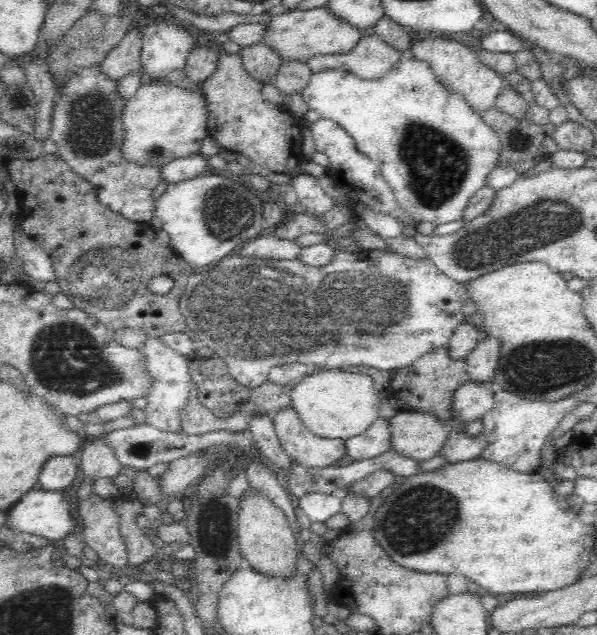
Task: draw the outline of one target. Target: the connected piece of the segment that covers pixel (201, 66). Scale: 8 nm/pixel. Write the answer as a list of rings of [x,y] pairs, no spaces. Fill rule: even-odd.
[[[216,44],[210,48],[208,46],[194,47],[190,51],[188,61],[184,66],[184,76],[190,82],[195,82],[196,84],[204,82],[214,73],[216,66],[218,66],[218,51],[222,50]]]

